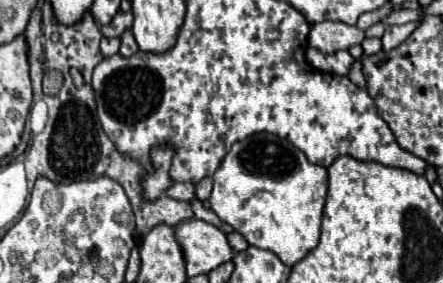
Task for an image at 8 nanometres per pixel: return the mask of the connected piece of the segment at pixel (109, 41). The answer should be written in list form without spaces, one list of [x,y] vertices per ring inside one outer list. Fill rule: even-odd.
[[[103,37],[101,39],[101,53],[105,57],[113,57],[119,53],[119,45],[121,45],[119,37]]]

